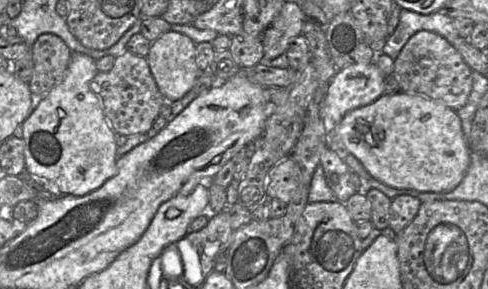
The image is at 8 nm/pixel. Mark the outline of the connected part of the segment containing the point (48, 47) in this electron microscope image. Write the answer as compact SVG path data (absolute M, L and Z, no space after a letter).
M43 33L30 46L34 68L28 82L33 96L43 97L65 76L72 51L57 35Z

